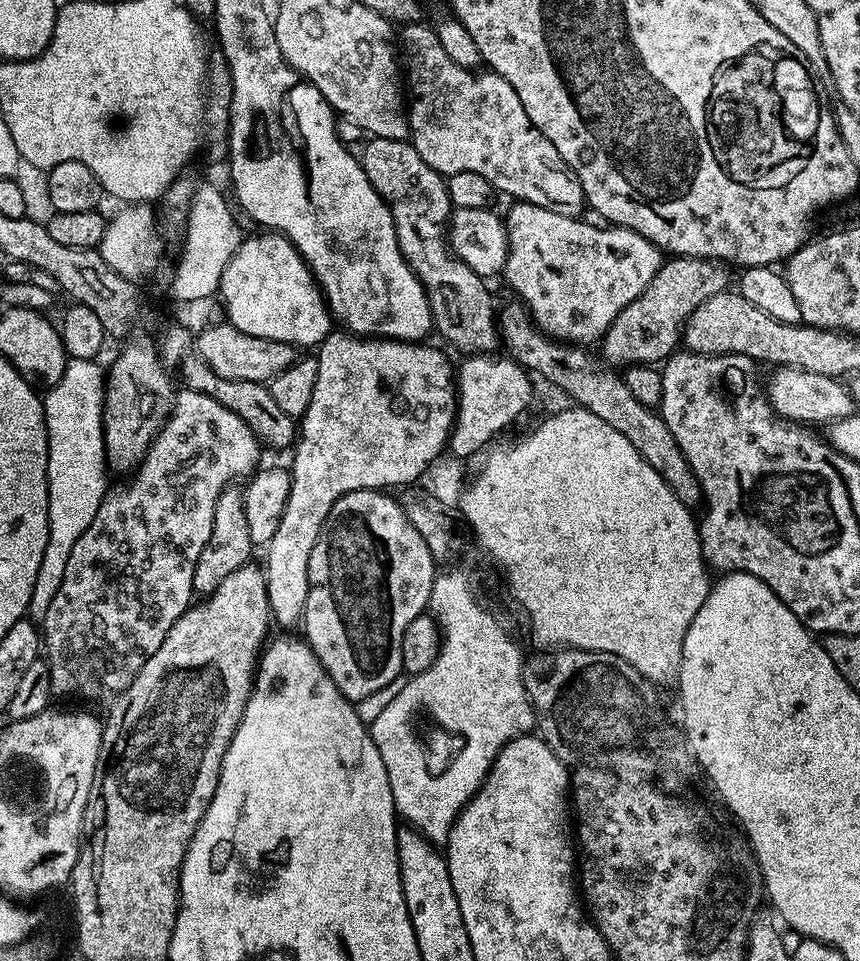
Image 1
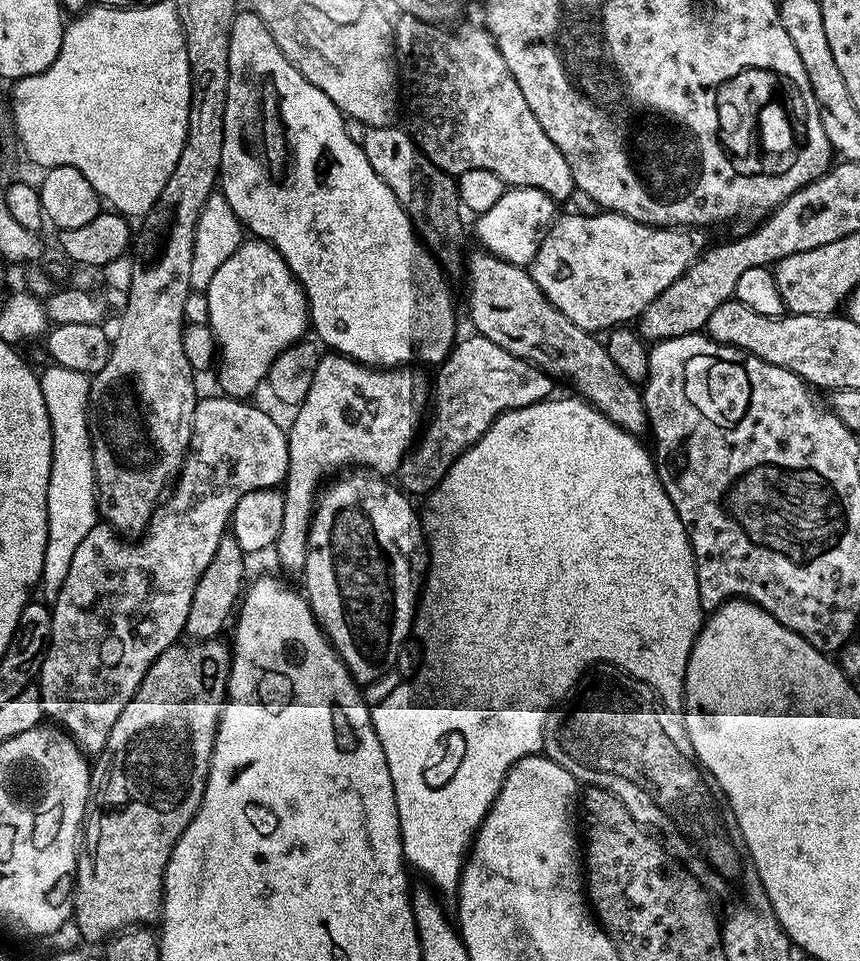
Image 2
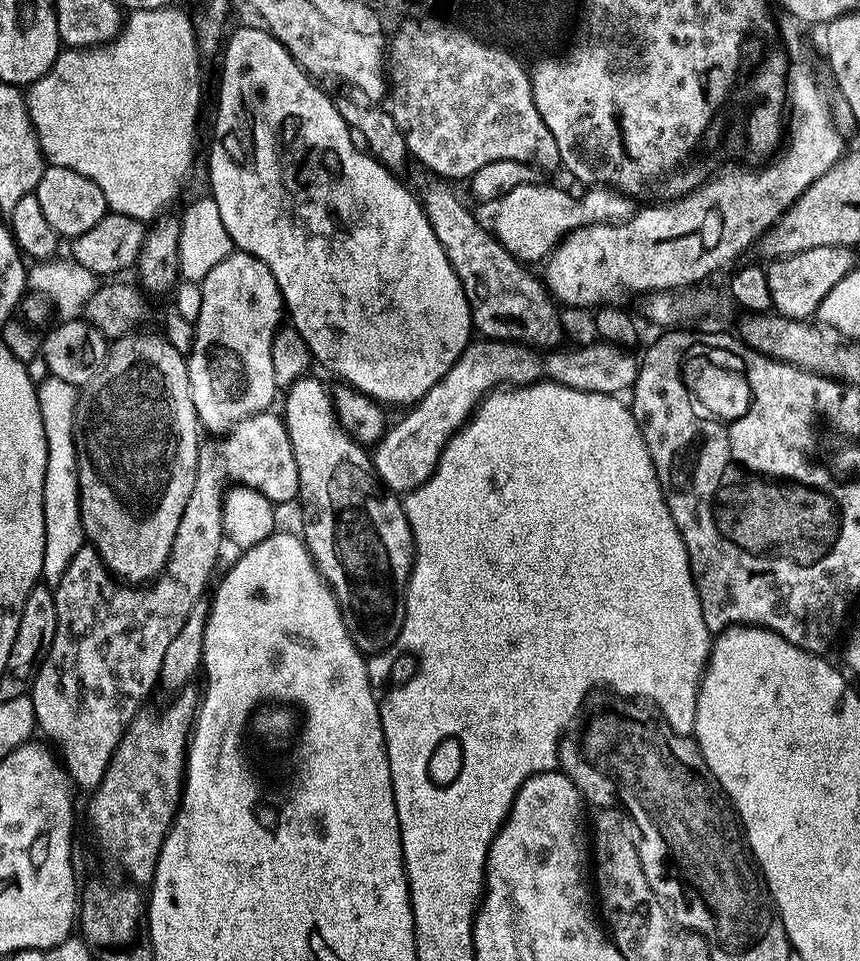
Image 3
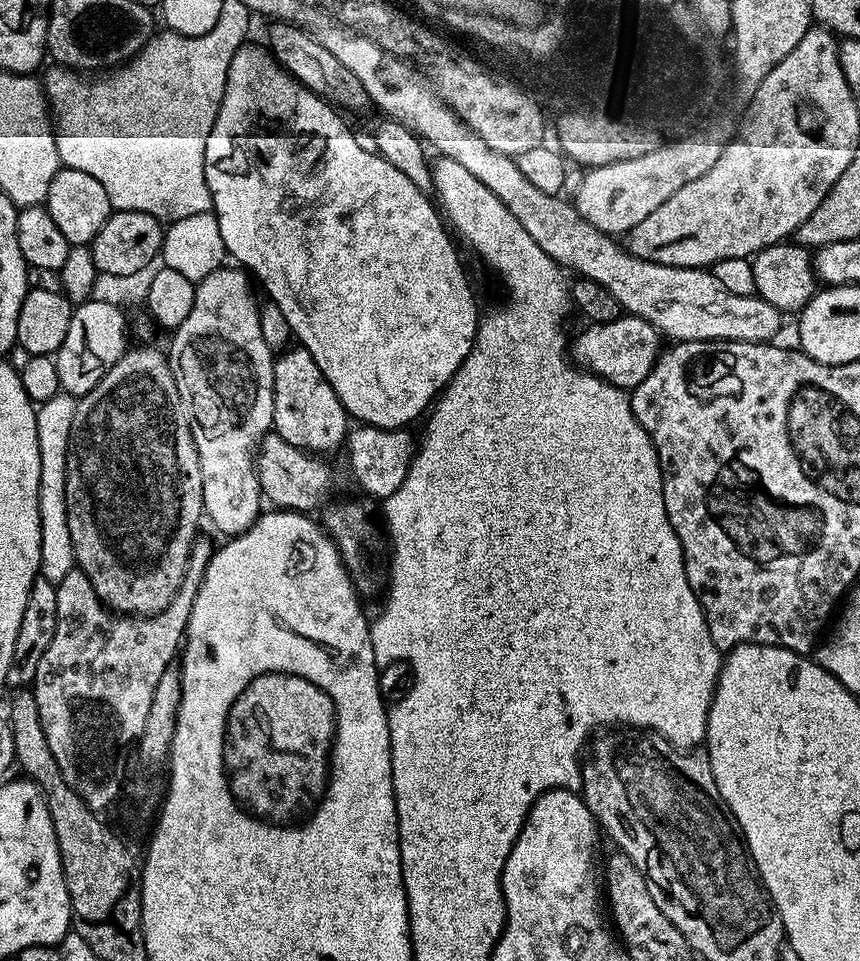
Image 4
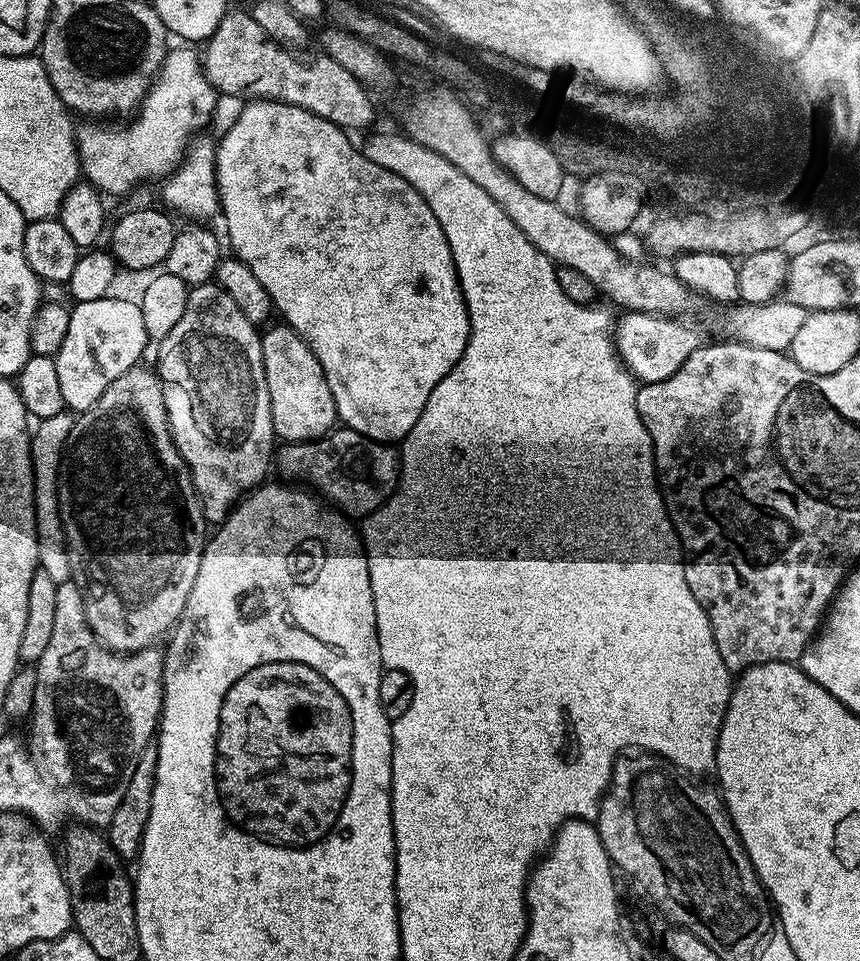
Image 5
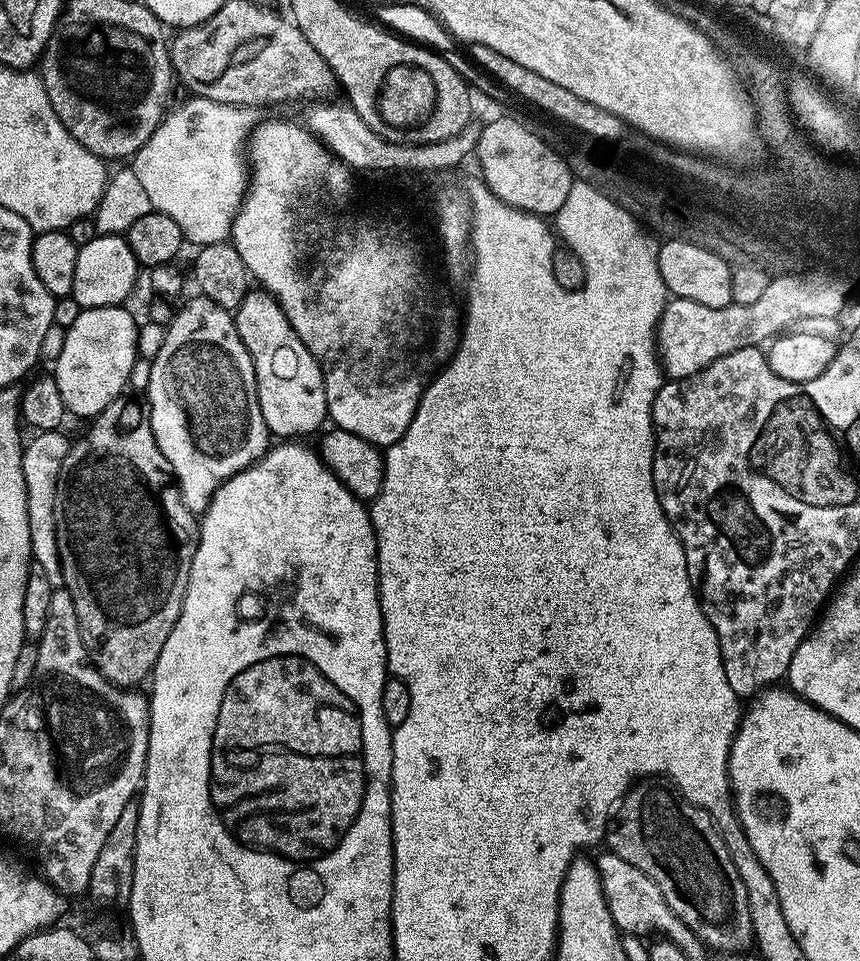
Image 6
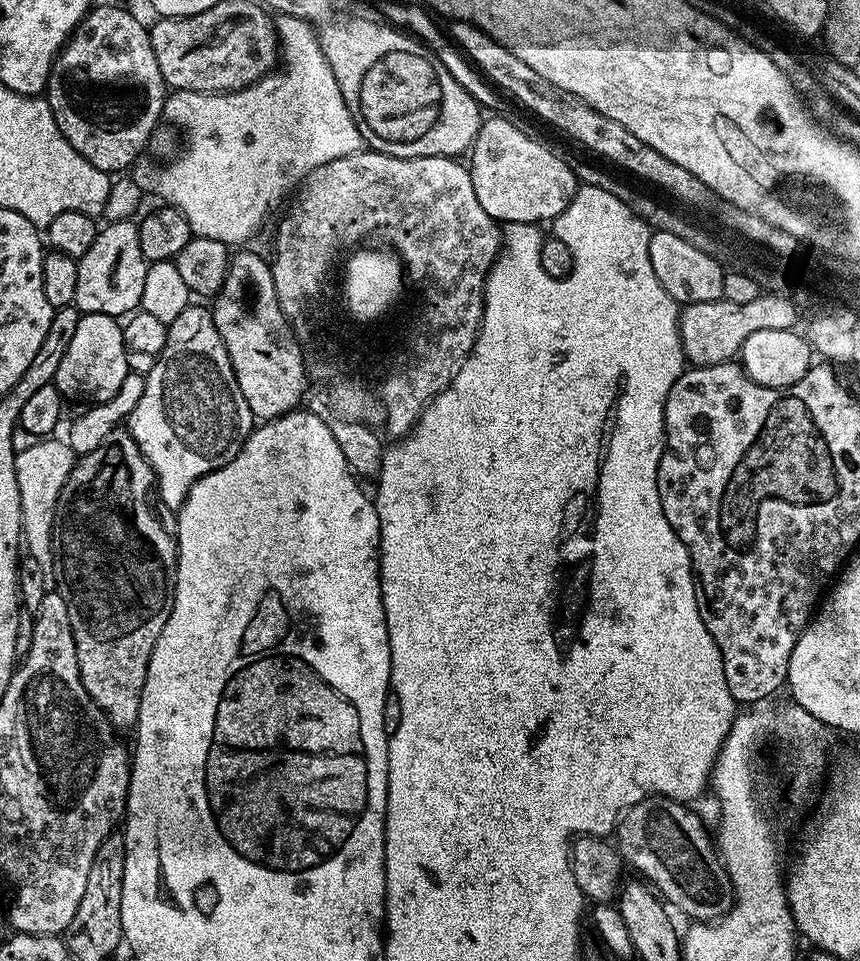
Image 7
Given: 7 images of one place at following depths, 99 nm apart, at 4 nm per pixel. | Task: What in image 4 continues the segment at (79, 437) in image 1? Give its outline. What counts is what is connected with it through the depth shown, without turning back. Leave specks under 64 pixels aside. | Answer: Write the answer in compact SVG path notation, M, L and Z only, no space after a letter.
M36 428L38 430L38 454L42 462L40 478L40 530L42 532L42 554L40 555L40 575L51 584L60 584L76 563L74 546L70 542L70 526L66 523L66 458L70 428Z

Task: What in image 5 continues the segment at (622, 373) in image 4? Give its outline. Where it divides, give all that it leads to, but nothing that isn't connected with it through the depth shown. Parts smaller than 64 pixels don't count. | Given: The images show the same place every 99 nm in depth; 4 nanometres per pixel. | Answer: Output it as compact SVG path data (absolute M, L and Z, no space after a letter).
M625 311L623 315L624 317L621 320L619 317L614 324L616 352L620 356L620 361L628 367L628 372L640 384L653 384L654 382L662 382L666 378L670 378L670 374L677 372L682 364L686 362L686 358L690 358L690 354L694 354L694 350L702 347L706 340L703 330L694 321L684 320L688 318L630 311Z

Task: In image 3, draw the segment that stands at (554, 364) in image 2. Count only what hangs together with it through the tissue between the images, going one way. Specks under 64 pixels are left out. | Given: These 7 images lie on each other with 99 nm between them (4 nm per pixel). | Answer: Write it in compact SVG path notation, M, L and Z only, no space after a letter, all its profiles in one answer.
M424 174L418 199L424 205L430 226L462 282L470 306L472 327L489 340L511 340L540 350L552 350L561 343L564 328L556 313L558 304L539 275L531 276L525 265L500 245L491 231L476 221L476 216L451 192L449 181L435 174Z

